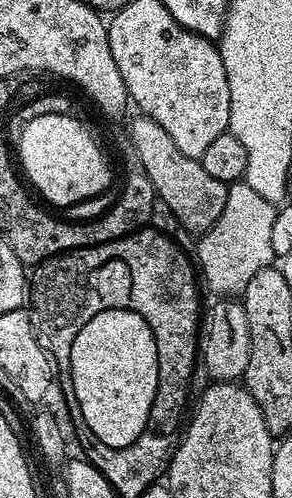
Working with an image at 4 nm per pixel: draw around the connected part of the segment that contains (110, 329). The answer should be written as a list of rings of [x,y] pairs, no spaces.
[[[110,308],[97,313],[77,333],[72,347],[69,373],[73,377],[73,403],[85,417],[85,425],[93,429],[97,438],[110,447],[133,445],[137,437],[148,430],[151,421],[151,406],[157,393],[157,345],[149,325],[135,312],[121,308]]]

